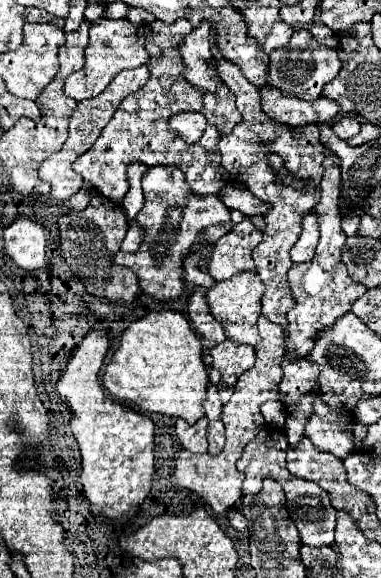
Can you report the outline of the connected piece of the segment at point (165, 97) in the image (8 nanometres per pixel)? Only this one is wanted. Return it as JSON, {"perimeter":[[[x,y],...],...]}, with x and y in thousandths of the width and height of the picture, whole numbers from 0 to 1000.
{"perimeter":[[[467,33],[457,40],[404,36],[383,43],[378,54],[383,54],[383,88],[394,92],[394,106],[383,109],[394,123],[388,144],[310,182],[299,202],[273,220],[268,234],[252,240],[241,258],[220,265],[210,275],[199,275],[194,292],[226,313],[236,313],[273,341],[304,351],[315,351],[336,334],[331,289],[352,279],[378,282],[388,289],[462,285],[488,299],[488,310],[504,330],[525,337],[556,337],[556,334],[567,337],[604,317],[598,296],[577,289],[572,258],[535,258],[520,247],[514,254],[504,254],[483,247],[478,237],[441,220],[441,206],[478,192],[514,192],[541,202],[546,216],[562,216],[572,223],[577,237],[588,237],[635,206],[630,192],[619,189],[614,164],[593,147],[583,147],[577,157],[567,157],[567,164],[525,154],[504,154],[504,147],[493,147],[488,137],[478,133],[483,102],[472,102],[467,78],[493,61],[493,54],[504,54],[504,43],[493,33]]]}

